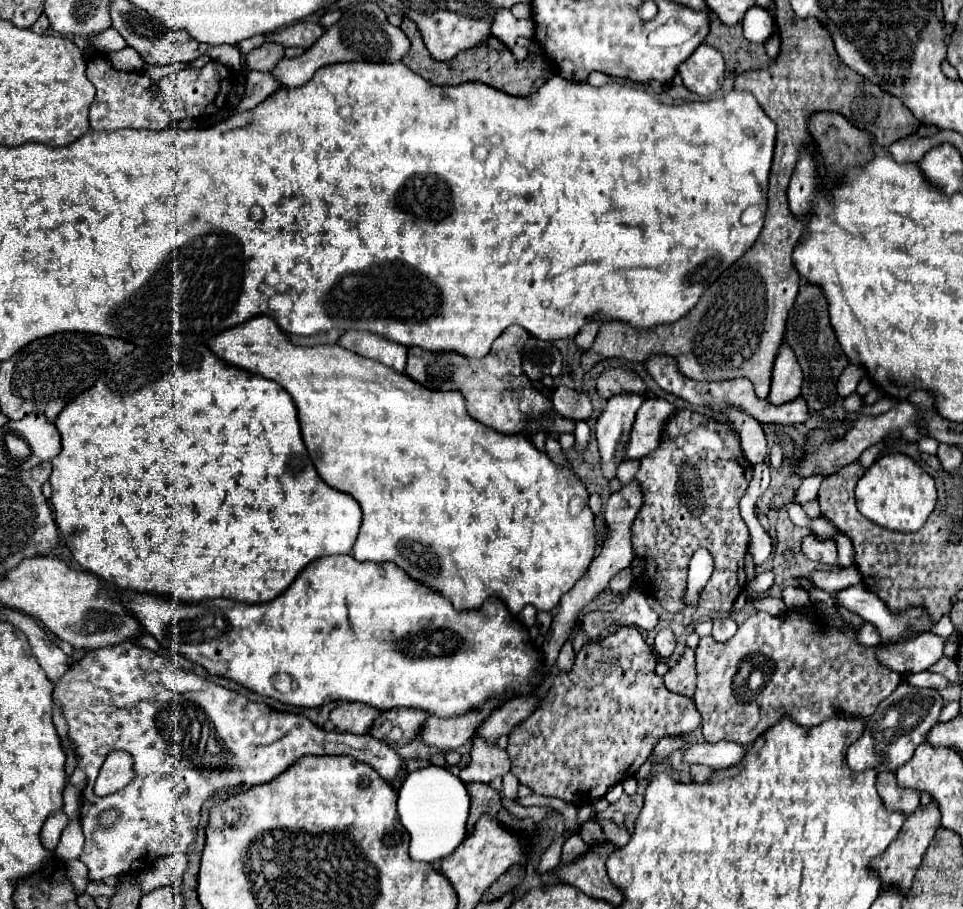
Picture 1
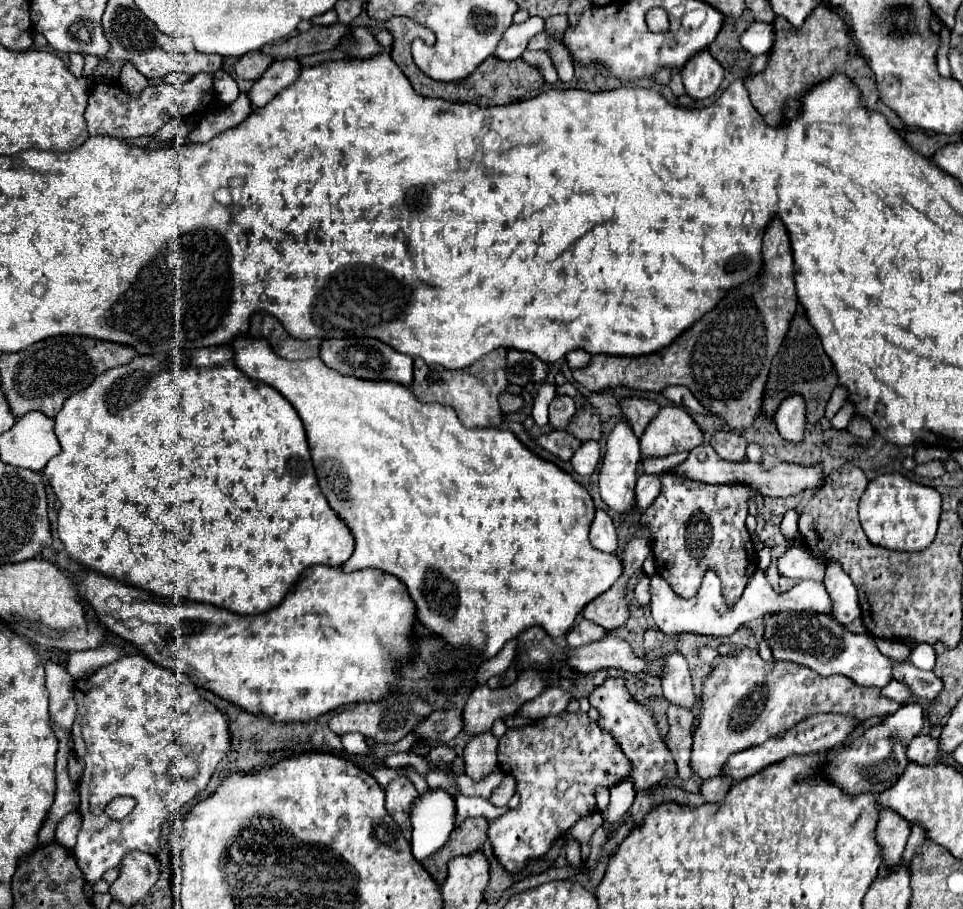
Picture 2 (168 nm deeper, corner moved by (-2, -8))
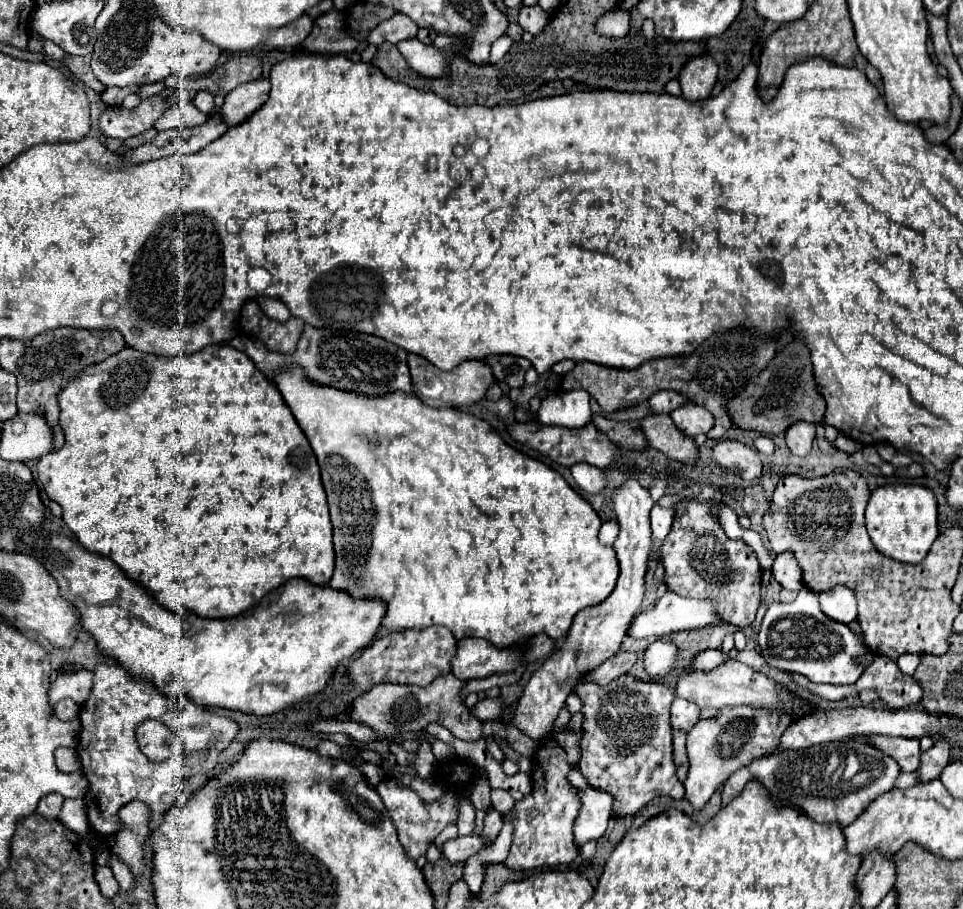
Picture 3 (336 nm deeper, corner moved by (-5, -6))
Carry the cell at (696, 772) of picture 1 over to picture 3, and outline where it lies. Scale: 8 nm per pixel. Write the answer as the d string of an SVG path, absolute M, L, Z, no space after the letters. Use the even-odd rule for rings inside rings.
M845 740L845 742L829 742L825 746L811 746L809 750L785 752L785 754L769 754L753 760L749 766L737 770L723 784L723 804L727 806L737 794L741 794L743 786L749 780L761 782L769 792L783 804L791 804L801 808L809 818L817 822L839 822L847 826L865 810L869 798L877 798L885 790L891 790L897 776L901 774L901 766L869 742L861 740ZM849 772L849 780L847 780ZM821 774L821 788L819 788Z

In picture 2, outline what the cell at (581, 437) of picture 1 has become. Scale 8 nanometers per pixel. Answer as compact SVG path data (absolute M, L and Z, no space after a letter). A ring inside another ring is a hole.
M594 440L584 442L570 460L574 472L580 476L590 476L596 470L598 462L600 462L600 444Z

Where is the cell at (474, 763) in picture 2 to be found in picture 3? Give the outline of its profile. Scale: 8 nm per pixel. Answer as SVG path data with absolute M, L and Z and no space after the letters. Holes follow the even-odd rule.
M453 674L433 680L429 686L401 686L401 684L377 684L369 692L363 692L349 708L349 718L353 722L369 726L377 736L407 736L411 732L425 730L427 724L437 722L451 730L457 738L465 742L477 742L483 738L483 722L469 714L469 708L459 700L459 690L463 682Z

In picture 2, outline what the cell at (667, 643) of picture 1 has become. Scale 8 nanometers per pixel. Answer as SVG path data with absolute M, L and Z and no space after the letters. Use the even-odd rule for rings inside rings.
M674 650L670 652L670 656L666 656L666 664L668 664L668 670L662 676L664 698L670 704L678 704L680 708L692 710L696 704L696 694L690 682L690 672L684 656Z

